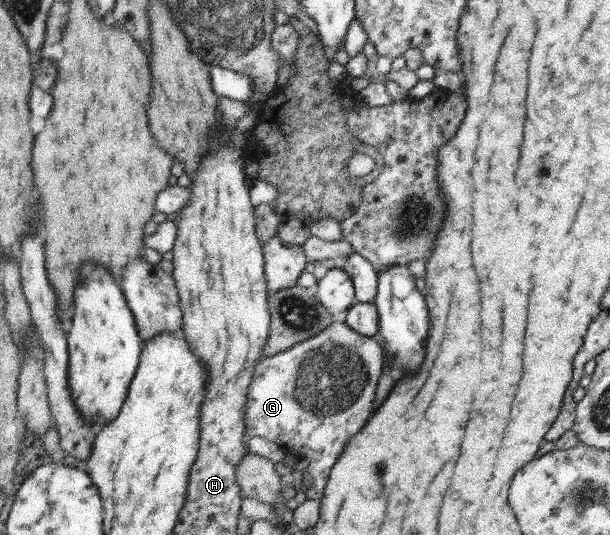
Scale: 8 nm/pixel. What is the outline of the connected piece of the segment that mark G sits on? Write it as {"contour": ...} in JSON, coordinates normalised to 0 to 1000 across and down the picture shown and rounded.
{"contour":[[[549,600],[523,626],[498,636],[470,656],[434,667],[434,673],[421,680],[421,703],[410,720],[408,751],[403,755],[403,824],[428,815],[448,830],[456,830],[467,845],[507,860],[513,910],[500,914],[503,933],[530,931],[544,875],[564,843],[566,832],[570,832],[570,822],[577,821],[577,815],[587,811],[602,781],[608,778],[616,740],[615,721],[628,688],[625,649],[611,630],[598,632],[567,602]]]}

